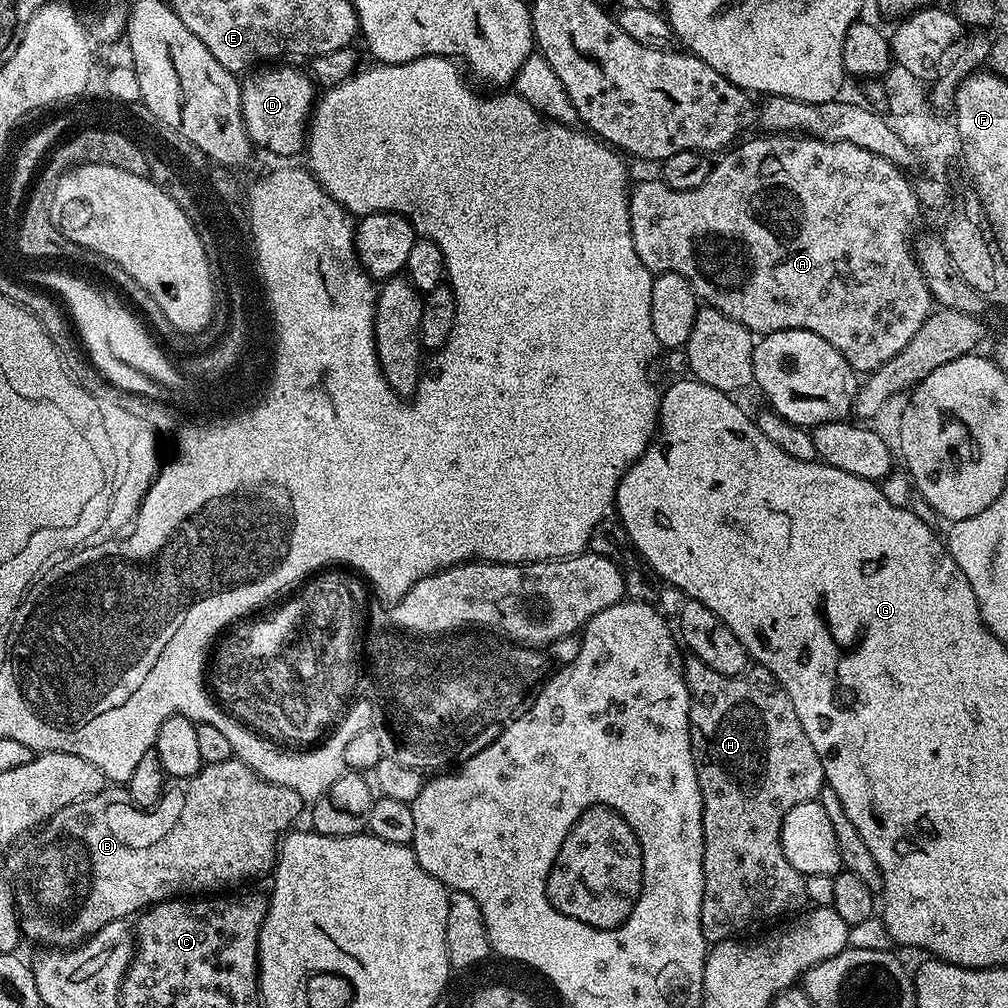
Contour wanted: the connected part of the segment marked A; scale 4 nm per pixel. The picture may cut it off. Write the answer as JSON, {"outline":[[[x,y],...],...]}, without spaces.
{"outline":[[[803,134],[759,135],[753,140],[746,141],[745,144],[737,143],[731,150],[725,151],[719,157],[721,160],[715,161],[711,174],[706,178],[706,182],[702,182],[700,188],[685,192],[674,190],[660,178],[644,180],[637,188],[635,185],[628,198],[634,250],[638,250],[638,258],[642,258],[642,262],[653,274],[661,272],[682,274],[682,278],[690,282],[697,297],[707,307],[716,308],[722,314],[734,318],[734,322],[746,326],[749,332],[767,334],[799,328],[810,330],[818,334],[818,338],[826,338],[826,342],[830,342],[834,350],[841,352],[853,372],[857,374],[875,372],[886,362],[890,362],[912,341],[918,330],[922,330],[922,324],[934,311],[933,294],[928,288],[927,279],[916,260],[914,251],[912,231],[920,220],[922,201],[913,181],[911,179],[908,181],[909,173],[894,162],[870,150],[862,150],[862,146],[852,146],[850,142],[826,142]]]}

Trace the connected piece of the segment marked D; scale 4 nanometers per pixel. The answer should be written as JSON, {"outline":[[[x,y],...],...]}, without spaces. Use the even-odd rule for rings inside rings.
{"outline":[[[276,66],[261,67],[256,70],[261,72],[253,71],[247,77],[249,80],[243,81],[240,97],[244,125],[248,131],[248,137],[257,149],[265,148],[276,156],[292,156],[299,148],[301,151],[305,143],[306,129],[318,99],[318,88],[307,71],[299,72],[296,68],[272,67]]]}

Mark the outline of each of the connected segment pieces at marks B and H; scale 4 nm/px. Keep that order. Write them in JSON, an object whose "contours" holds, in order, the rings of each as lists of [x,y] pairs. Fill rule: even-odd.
{"contours":[[[[235,758],[226,762],[205,764],[198,774],[194,774],[190,778],[173,779],[167,785],[164,795],[161,796],[160,803],[151,810],[135,807],[127,795],[120,790],[116,790],[116,793],[105,790],[99,792],[97,796],[81,798],[75,804],[67,804],[62,810],[58,810],[50,817],[47,824],[43,825],[39,831],[29,835],[11,853],[13,856],[8,860],[8,868],[12,871],[10,880],[14,885],[15,904],[19,913],[21,933],[27,939],[29,936],[34,943],[40,944],[36,946],[47,946],[52,950],[67,950],[87,940],[88,937],[95,936],[98,930],[102,930],[110,922],[127,921],[128,916],[135,917],[141,910],[150,908],[153,904],[161,904],[163,900],[171,900],[181,894],[204,894],[209,890],[224,890],[227,889],[224,888],[227,884],[240,884],[243,880],[256,880],[259,876],[264,875],[267,877],[273,871],[278,859],[278,845],[282,837],[295,825],[292,823],[299,818],[303,808],[305,811],[306,801],[294,790],[290,790],[286,786],[278,786],[269,780],[263,780],[257,772],[250,770],[250,766],[246,766],[241,760]]],[[[689,655],[684,661],[684,677],[686,686],[690,694],[690,738],[692,739],[692,753],[696,763],[696,773],[698,774],[698,786],[702,790],[704,799],[704,813],[702,822],[704,823],[704,889],[702,890],[702,930],[704,939],[709,942],[719,942],[733,939],[737,935],[736,924],[744,928],[747,924],[752,924],[755,920],[768,920],[771,916],[784,916],[796,914],[805,907],[808,895],[804,885],[804,875],[790,862],[786,862],[786,854],[782,850],[780,841],[780,831],[782,822],[786,814],[796,804],[801,804],[807,800],[815,800],[820,792],[826,787],[824,782],[824,771],[822,762],[815,752],[814,746],[810,746],[810,738],[806,738],[806,730],[802,730],[802,722],[798,722],[798,713],[794,711],[794,702],[790,702],[790,694],[782,690],[782,686],[762,666],[749,667],[747,672],[740,676],[727,676],[718,674],[706,666],[698,657]]]]}

